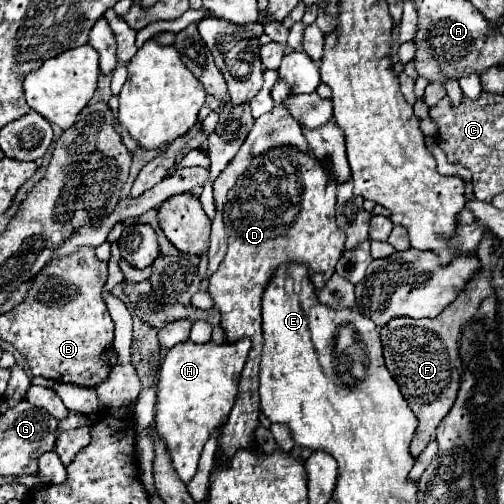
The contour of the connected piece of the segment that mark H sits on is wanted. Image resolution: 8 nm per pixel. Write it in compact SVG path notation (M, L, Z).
M249 339L237 343L179 343L165 353L157 373L157 401L153 427L167 445L171 465L183 483L189 483L197 471L199 455L211 433L225 421L237 399L239 375L251 349Z

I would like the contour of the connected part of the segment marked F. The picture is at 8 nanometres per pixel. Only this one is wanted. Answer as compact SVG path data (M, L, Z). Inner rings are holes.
M486 231L478 249L477 256L480 259L481 271L477 273L467 284L465 291L449 305L445 307L437 317L433 319L411 319L411 317L399 317L391 319L391 323L381 327L381 343L383 343L383 355L385 355L385 365L393 379L397 381L403 397L407 399L409 407L419 419L417 433L411 443L411 453L417 457L427 443L431 441L431 435L435 435L437 425L445 419L449 409L455 403L459 383L461 383L461 361L457 353L457 339L459 339L459 329L465 321L469 321L481 299L493 295L491 287L492 275L492 253L493 234Z

